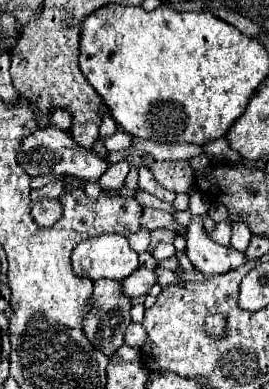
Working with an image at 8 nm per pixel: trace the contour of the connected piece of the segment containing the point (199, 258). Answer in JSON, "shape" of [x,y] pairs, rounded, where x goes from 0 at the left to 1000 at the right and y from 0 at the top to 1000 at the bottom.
{"shape":[[[751,553],[717,555],[691,607],[699,663],[721,689],[766,710],[796,710],[914,679],[907,653],[877,648],[862,632],[818,632],[758,602],[755,563]]]}

